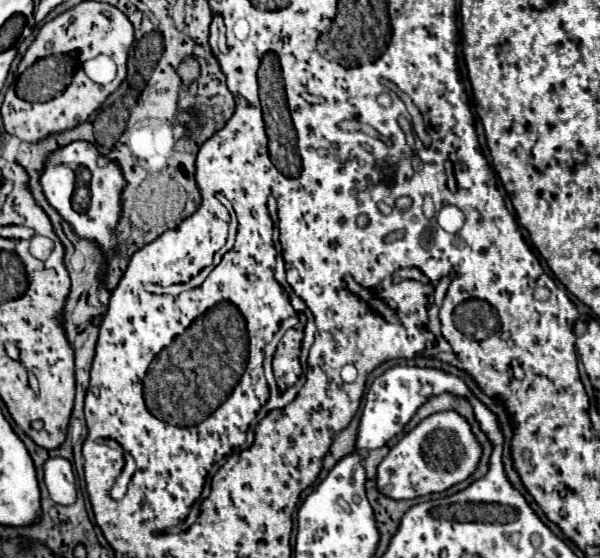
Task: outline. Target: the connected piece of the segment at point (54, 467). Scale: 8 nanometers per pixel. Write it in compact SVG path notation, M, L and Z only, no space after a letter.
M49 458L43 464L43 480L51 500L59 505L71 505L76 501L77 491L71 462L65 458Z

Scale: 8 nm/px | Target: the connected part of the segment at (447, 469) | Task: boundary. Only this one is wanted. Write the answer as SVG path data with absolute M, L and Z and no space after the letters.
M453 410L449 412L439 412L427 416L423 422L419 422L417 428L413 428L403 440L391 448L391 452L381 460L377 466L377 490L393 500L411 500L417 496L427 496L435 492L445 492L457 482L463 482L467 476L473 474L477 468L477 462L481 458L481 444L471 432L471 426Z

